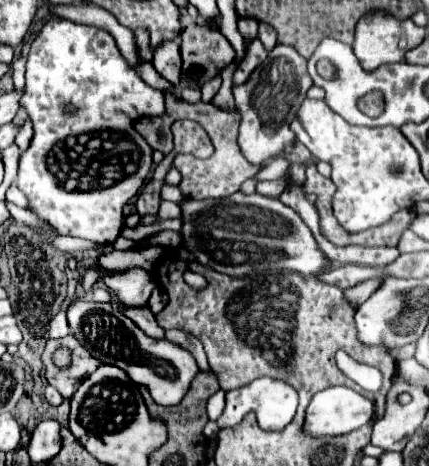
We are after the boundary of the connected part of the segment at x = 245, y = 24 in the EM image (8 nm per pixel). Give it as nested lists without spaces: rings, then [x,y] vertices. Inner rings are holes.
[[[240,18],[238,20],[238,30],[244,36],[244,40],[250,40],[258,32],[258,22],[254,18]]]

